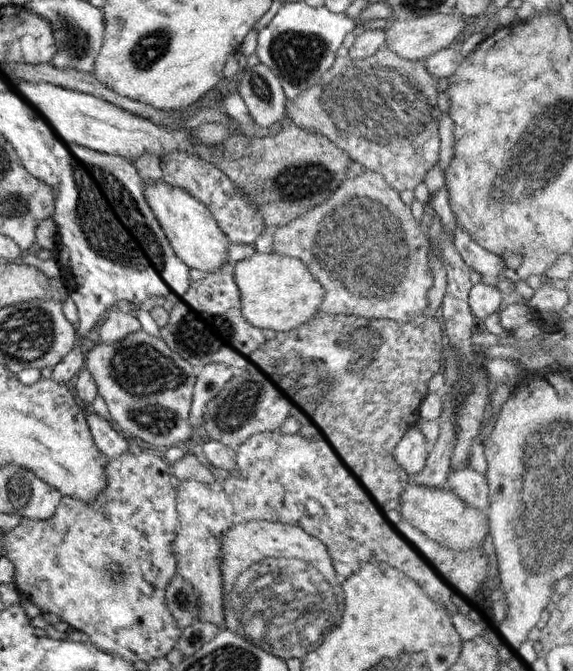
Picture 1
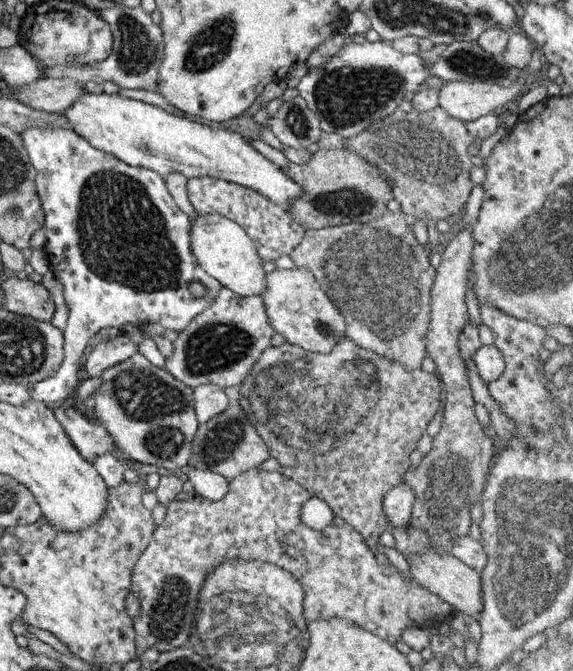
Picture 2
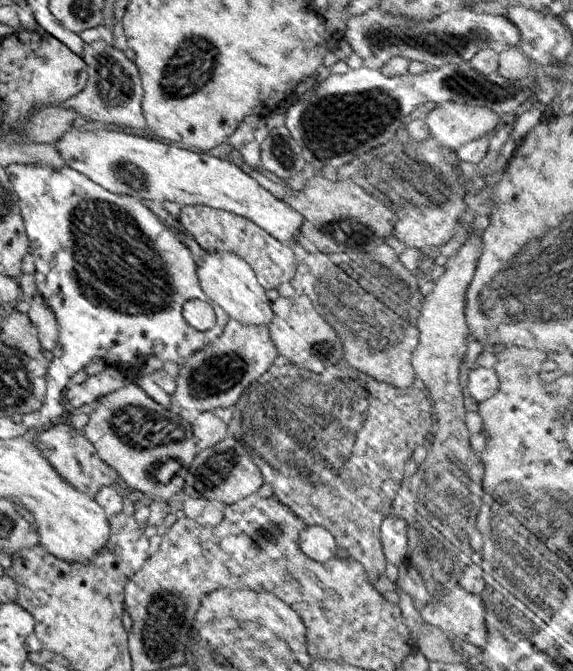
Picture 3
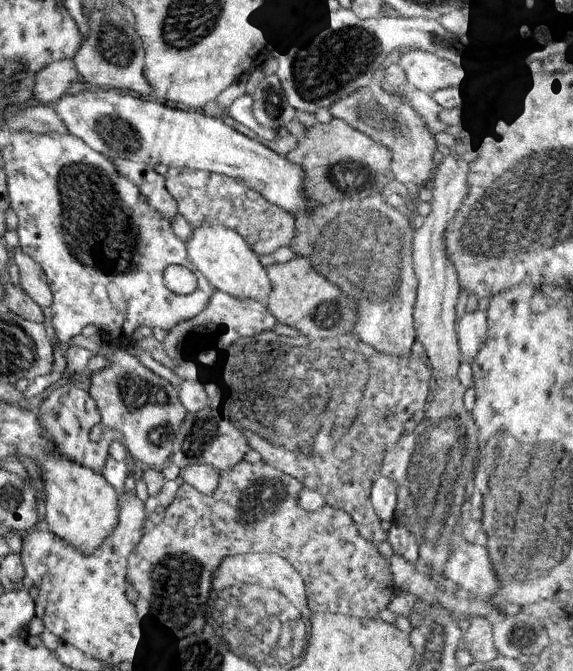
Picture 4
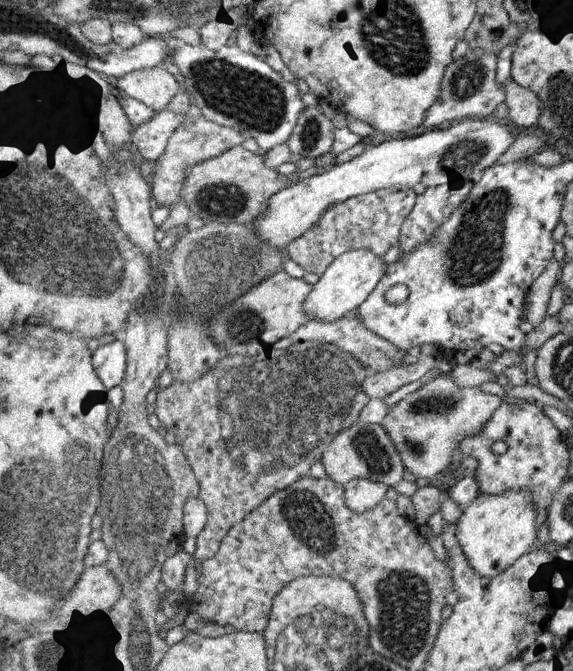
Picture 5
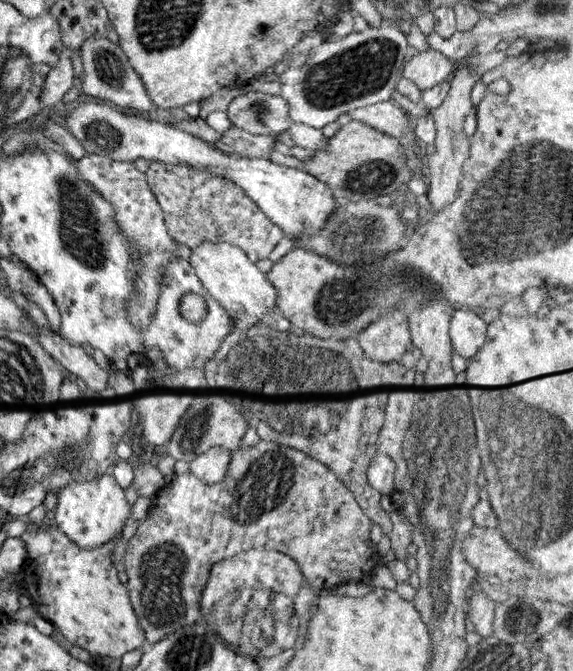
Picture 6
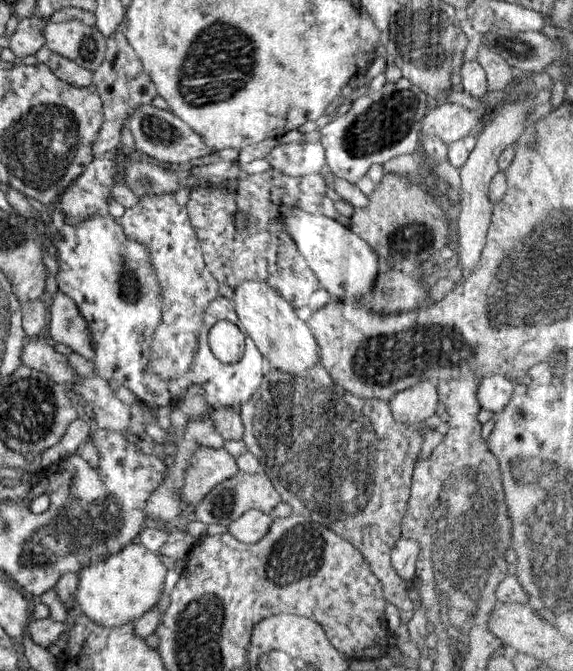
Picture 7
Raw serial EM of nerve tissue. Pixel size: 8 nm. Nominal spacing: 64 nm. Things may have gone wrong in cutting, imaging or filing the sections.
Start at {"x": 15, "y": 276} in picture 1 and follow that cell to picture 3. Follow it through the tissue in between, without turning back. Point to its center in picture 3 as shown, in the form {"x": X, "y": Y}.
{"x": 14, "y": 330}

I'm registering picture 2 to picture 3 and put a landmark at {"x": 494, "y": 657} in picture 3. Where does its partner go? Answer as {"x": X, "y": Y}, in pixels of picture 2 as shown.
{"x": 499, "y": 636}

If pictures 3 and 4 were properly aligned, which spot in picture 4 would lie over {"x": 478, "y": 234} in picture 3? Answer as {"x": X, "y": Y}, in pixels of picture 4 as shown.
{"x": 457, "y": 169}

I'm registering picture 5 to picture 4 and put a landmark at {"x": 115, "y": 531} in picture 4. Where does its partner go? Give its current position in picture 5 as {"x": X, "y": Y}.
{"x": 467, "y": 547}

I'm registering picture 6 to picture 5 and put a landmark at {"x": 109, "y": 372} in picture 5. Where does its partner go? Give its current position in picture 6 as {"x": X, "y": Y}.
{"x": 466, "y": 340}

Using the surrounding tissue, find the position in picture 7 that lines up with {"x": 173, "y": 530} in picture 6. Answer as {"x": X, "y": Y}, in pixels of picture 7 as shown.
{"x": 206, "y": 585}

